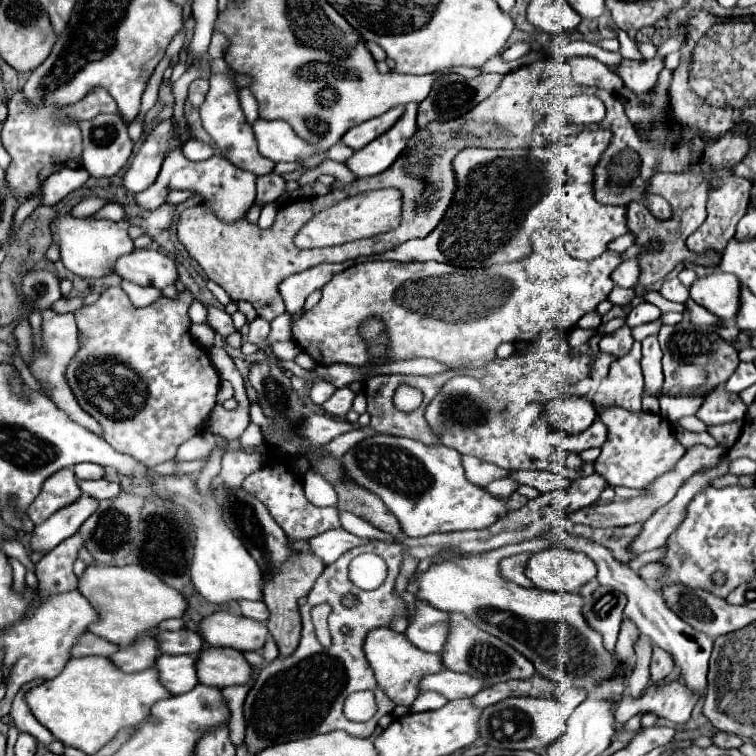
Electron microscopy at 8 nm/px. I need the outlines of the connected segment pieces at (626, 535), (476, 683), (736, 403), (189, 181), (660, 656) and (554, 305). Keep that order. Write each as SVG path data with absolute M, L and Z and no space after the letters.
M569 519L563 521L565 531L569 531L571 535L579 535L579 537L587 537L589 541L599 541L599 545L607 545L607 549L611 549L615 553L617 561L627 563L629 559L633 559L635 555L627 551L627 545L633 541L633 537L639 533L641 523L629 525L629 527L615 527L615 529L595 529L595 527L587 527L587 525L577 525Z
M441 669L439 673L425 675L419 681L419 693L425 691L437 691L449 701L461 699L461 697L473 697L477 691L483 689L483 683L471 675L465 673L455 673L449 669Z
M719 387L705 399L701 409L697 411L697 417L705 425L721 425L721 423L731 423L735 419L743 419L745 413L747 405L741 401L741 397L737 393Z
M179 143L163 161L163 167L159 171L157 181L135 195L135 203L139 207L159 207L167 195L167 191L171 189L183 189L183 191L193 191L195 195L201 197L201 203L207 205L215 217L219 217L221 221L239 221L239 217L245 217L245 213L249 211L249 207L255 203L255 175L243 169L237 169L235 165L231 165L227 159L223 157L211 157L209 161L189 161L187 157L183 157L181 151L183 143Z
M653 647L653 657L651 657L651 683L659 683L667 679L673 673L673 659L669 653L665 653L659 647Z
M539 231L533 235L533 253L521 261L515 261L515 263L499 263L499 265L491 265L491 267L483 267L483 269L461 269L461 267L451 267L451 265L445 265L445 263L437 263L437 261L425 261L425 263L395 263L395 261L369 261L369 263L359 263L359 265L353 265L349 269L345 269L343 273L335 275L323 289L321 289L321 301L311 309L307 311L305 315L301 315L293 325L291 325L291 333L293 333L293 339L297 341L297 345L315 359L315 363L319 365L333 365L333 363L345 363L345 365L365 365L371 361L371 355L369 355L369 345L367 341L363 339L361 335L361 325L367 321L367 319L379 319L385 323L385 333L389 337L387 341L387 361L405 361L405 359L417 359L417 357L427 357L427 359L435 359L443 365L447 365L449 369L477 369L477 367L483 367L487 363L491 363L495 359L495 349L499 343L505 343L505 341L535 341L537 335L547 329L561 329L561 331L569 331L571 327L577 325L577 321L585 315L585 313L591 313L603 299L607 299L607 293L613 289L613 281L611 281L611 271L621 263L621 257L619 253L611 253L611 251L605 251L601 257L593 259L593 261L579 261L579 259L573 259L565 253L563 249L563 241L559 241L559 237L551 231Z

